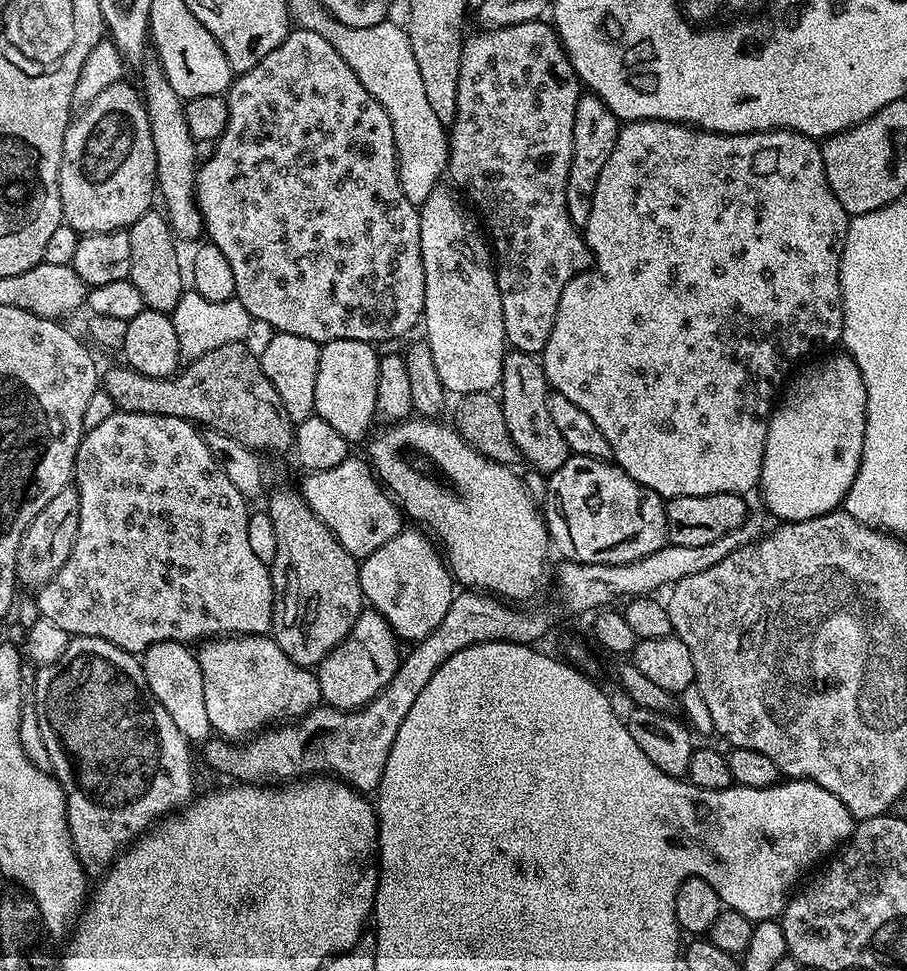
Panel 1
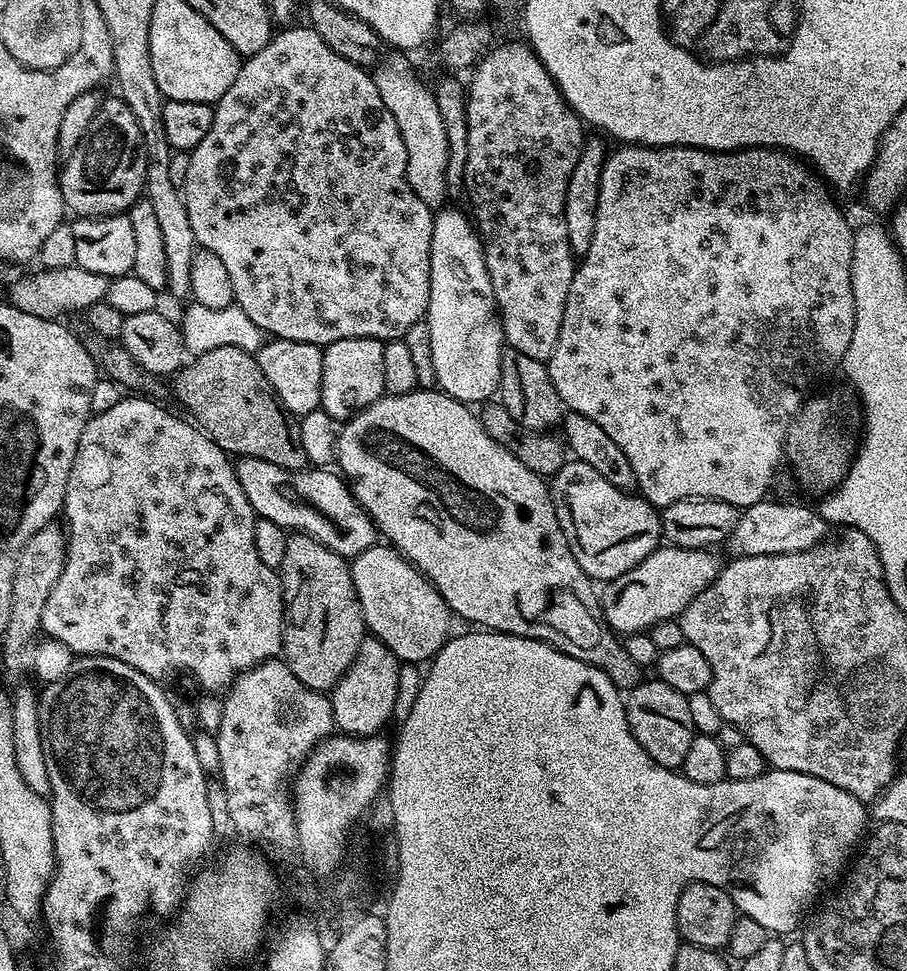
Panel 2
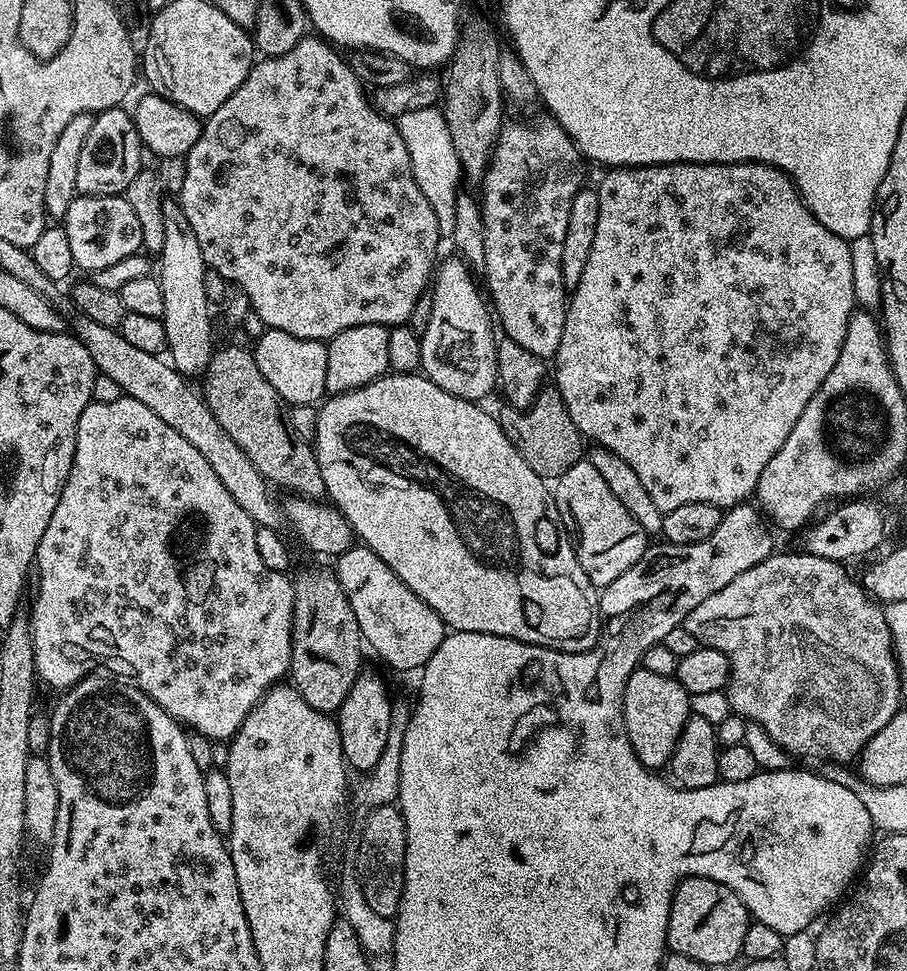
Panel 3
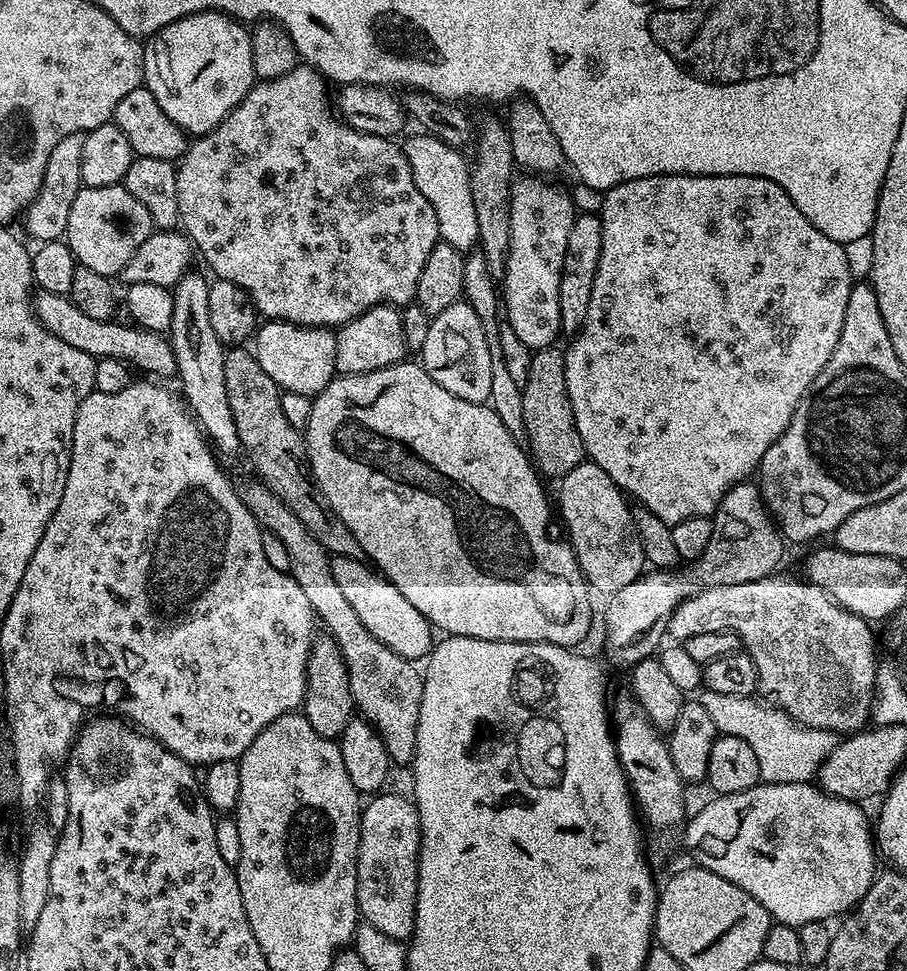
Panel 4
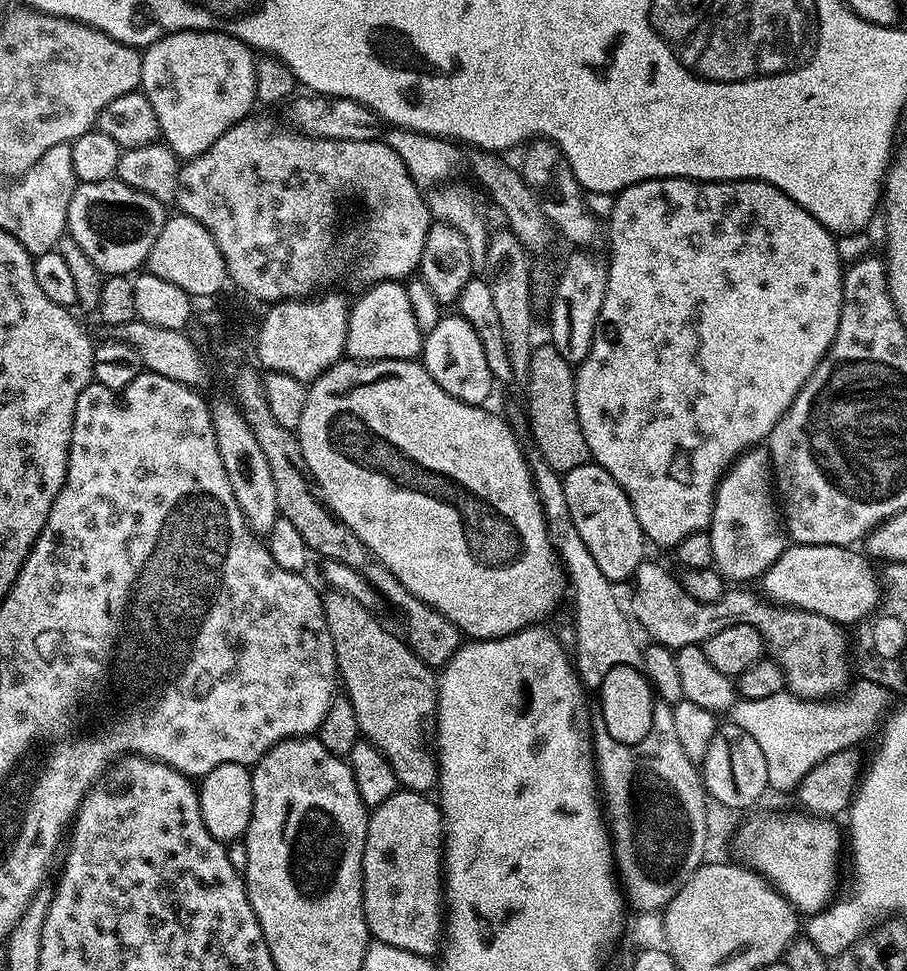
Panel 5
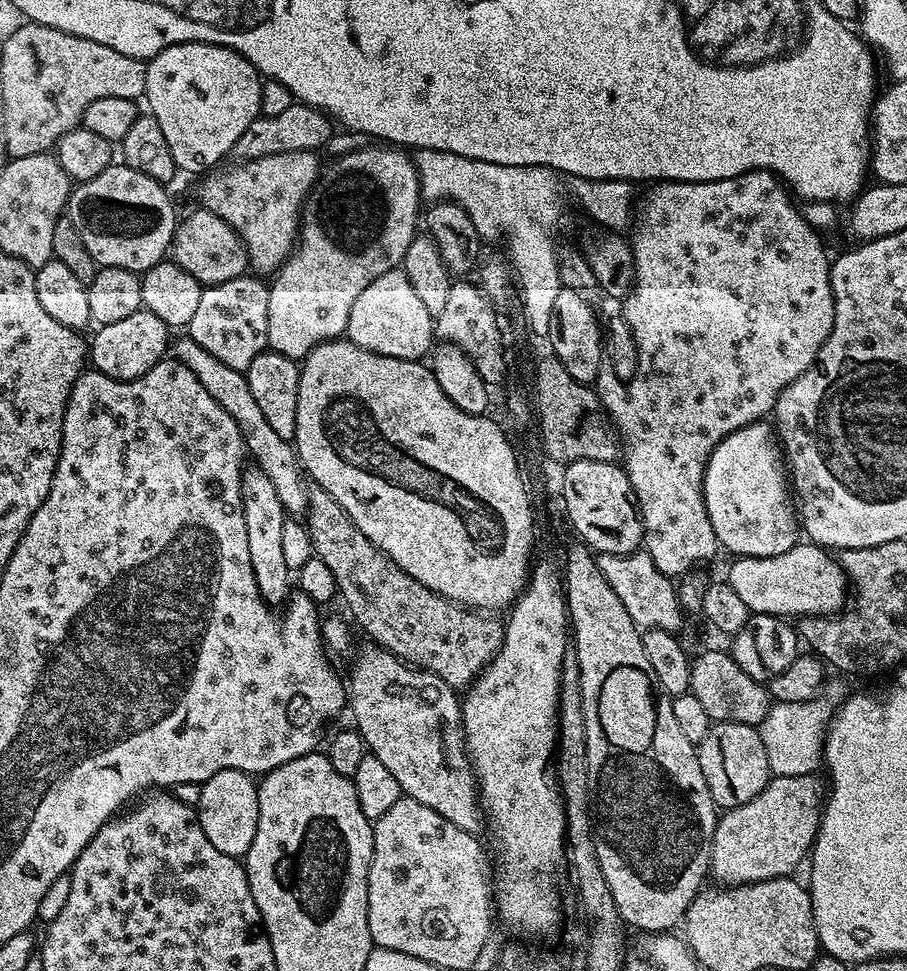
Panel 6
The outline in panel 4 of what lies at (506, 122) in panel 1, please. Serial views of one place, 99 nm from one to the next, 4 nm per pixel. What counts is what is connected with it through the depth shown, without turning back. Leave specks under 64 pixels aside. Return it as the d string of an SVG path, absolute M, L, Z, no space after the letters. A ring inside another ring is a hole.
M535 174L521 175L521 180L518 178L511 181L511 192L509 194L509 250L508 256L505 258L505 268L502 275L502 308L506 313L508 311L508 320L506 316L507 327L514 330L514 334L518 334L518 342L522 342L530 350L547 350L557 343L556 339L562 336L562 329L560 327L560 307L558 306L558 286L562 282L562 261L566 259L566 242L570 238L570 230L574 226L576 217L578 215L578 208L572 205L572 200L564 192L559 192L554 185L548 184L547 179L541 178Z

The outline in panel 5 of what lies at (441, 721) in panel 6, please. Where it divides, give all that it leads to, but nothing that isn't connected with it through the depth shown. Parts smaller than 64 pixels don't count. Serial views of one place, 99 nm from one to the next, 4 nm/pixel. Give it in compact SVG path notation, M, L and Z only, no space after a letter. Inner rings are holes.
M331 590L323 593L326 626L330 626L330 638L334 638L336 671L342 681L343 691L354 706L354 718L358 718L360 735L376 747L390 762L396 775L396 783L410 792L431 793L438 784L438 753L434 743L436 735L436 703L438 702L438 676L429 665L423 664L399 635L383 628L375 620L373 609L364 608L354 598Z

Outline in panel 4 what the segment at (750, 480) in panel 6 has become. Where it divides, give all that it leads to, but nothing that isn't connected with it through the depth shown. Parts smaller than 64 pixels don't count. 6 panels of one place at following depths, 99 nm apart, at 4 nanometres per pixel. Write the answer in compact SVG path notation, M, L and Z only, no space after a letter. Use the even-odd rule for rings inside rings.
M752 482L735 484L724 495L722 502L715 510L710 546L706 546L706 550L691 566L685 567L688 568L685 572L680 572L681 570L645 571L637 580L630 582L630 586L622 586L622 590L611 597L612 605L608 608L608 640L616 647L617 658L625 660L628 666L634 666L640 660L649 659L661 647L668 631L672 611L683 600L691 598L697 590L734 586L773 575L779 569L776 567L784 556L784 547L786 547L786 541L781 536L776 521L764 507L764 498L760 495L759 487Z

